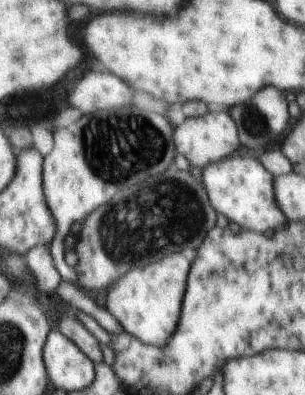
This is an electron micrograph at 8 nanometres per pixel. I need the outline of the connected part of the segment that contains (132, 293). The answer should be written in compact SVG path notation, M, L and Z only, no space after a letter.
M177 253L168 254L141 268L132 268L107 286L103 308L113 315L123 331L157 348L169 342L169 338L177 330L181 306L185 299L187 272L190 272L189 262Z

